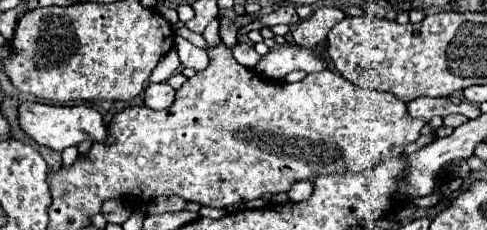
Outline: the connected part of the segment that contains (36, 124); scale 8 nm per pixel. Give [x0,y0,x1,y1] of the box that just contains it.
[17,101,107,151]

